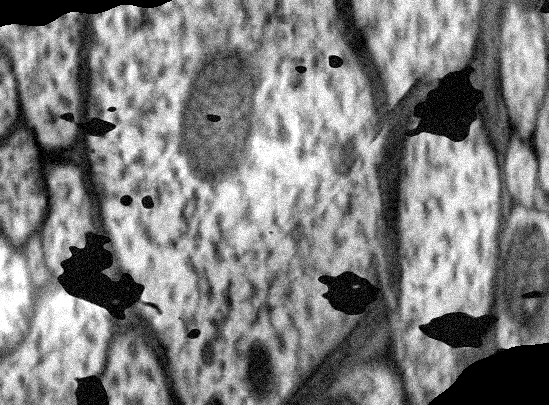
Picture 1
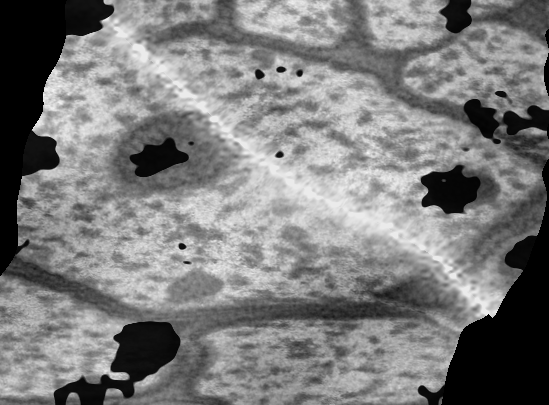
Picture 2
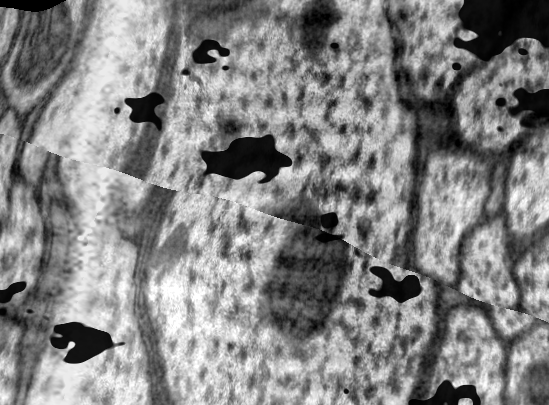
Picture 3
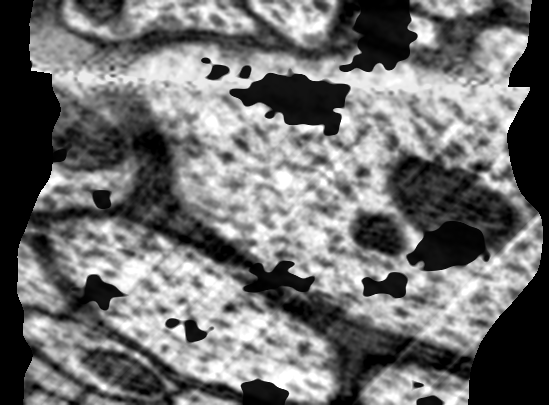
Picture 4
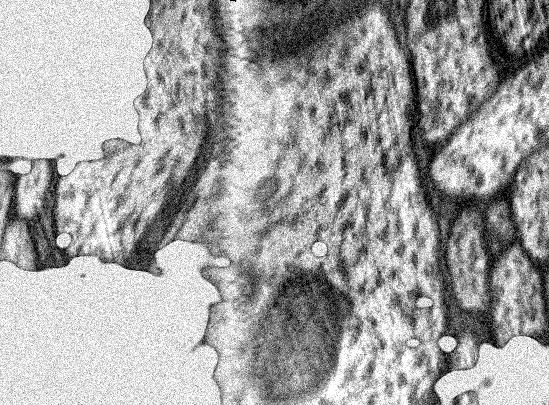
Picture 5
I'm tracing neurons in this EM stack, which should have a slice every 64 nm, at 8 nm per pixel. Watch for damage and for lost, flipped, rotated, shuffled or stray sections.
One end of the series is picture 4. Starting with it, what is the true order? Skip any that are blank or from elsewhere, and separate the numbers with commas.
4, 5, 1, 2, 3

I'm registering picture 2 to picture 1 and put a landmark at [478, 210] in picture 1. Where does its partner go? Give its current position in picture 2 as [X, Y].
[292, 390]

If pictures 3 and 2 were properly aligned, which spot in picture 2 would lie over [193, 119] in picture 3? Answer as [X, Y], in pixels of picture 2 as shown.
[315, 283]

